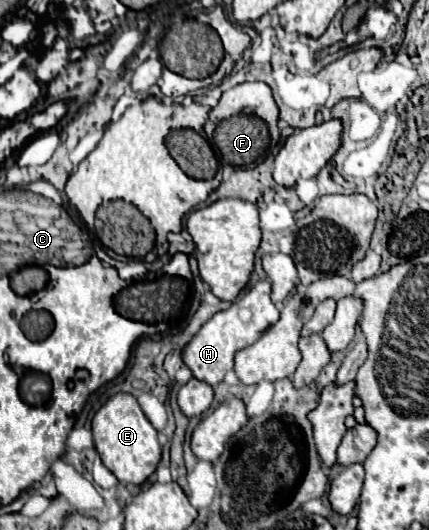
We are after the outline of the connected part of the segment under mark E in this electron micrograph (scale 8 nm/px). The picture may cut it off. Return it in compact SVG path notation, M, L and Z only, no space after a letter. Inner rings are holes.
M118 393L100 407L92 419L92 433L102 463L114 473L120 483L142 485L156 471L156 465L162 457L158 431L146 419L138 401L130 393Z

